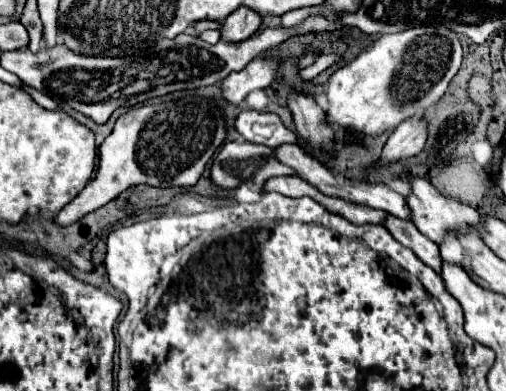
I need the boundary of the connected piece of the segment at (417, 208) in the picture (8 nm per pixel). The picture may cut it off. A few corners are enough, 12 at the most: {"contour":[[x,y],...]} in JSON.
{"contour":[[401,176],[411,186],[411,222],[433,242],[447,230],[471,232],[481,214],[429,180]]}

